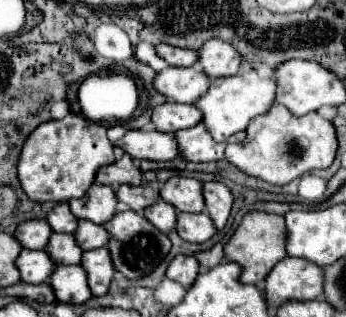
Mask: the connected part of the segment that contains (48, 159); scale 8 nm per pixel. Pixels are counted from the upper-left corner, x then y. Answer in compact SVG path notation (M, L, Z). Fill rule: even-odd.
M67 114L61 120L49 120L39 124L25 140L17 176L23 192L35 202L69 202L87 192L93 184L95 172L115 160L113 144L107 138L107 128L91 124L77 114Z

